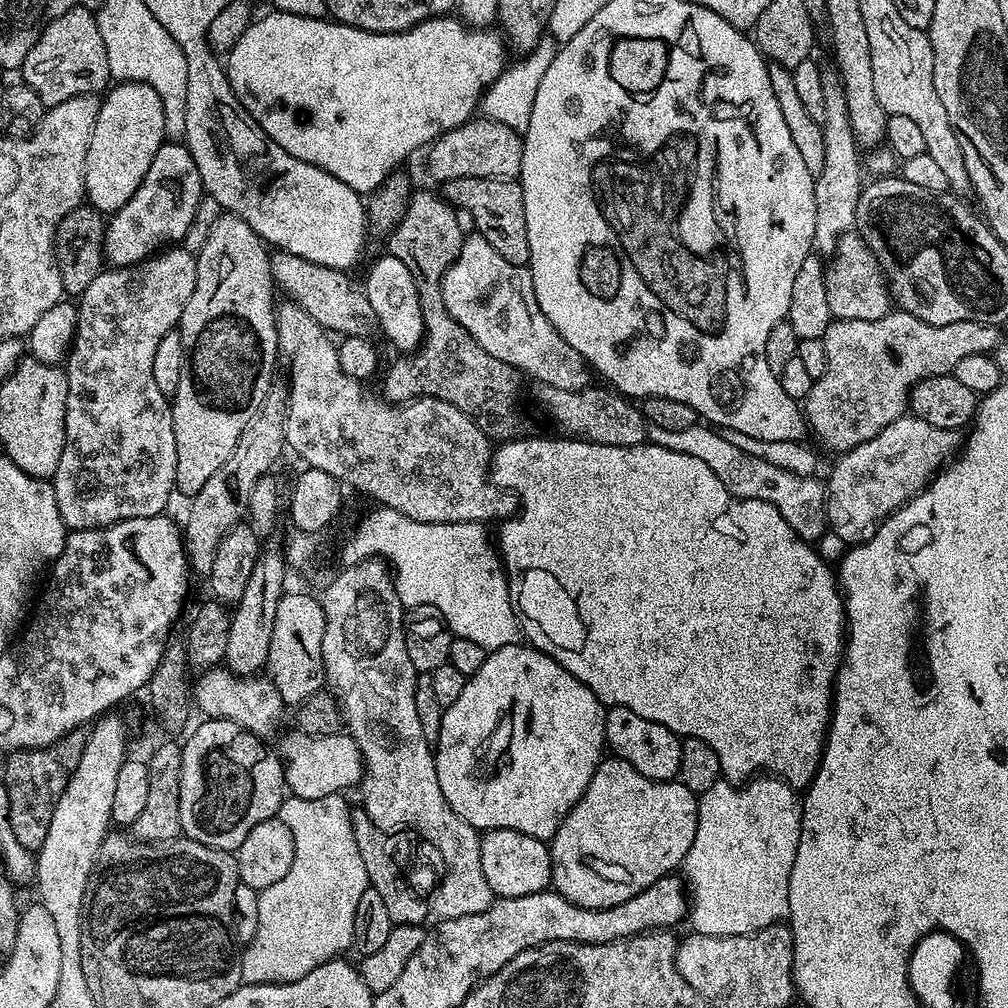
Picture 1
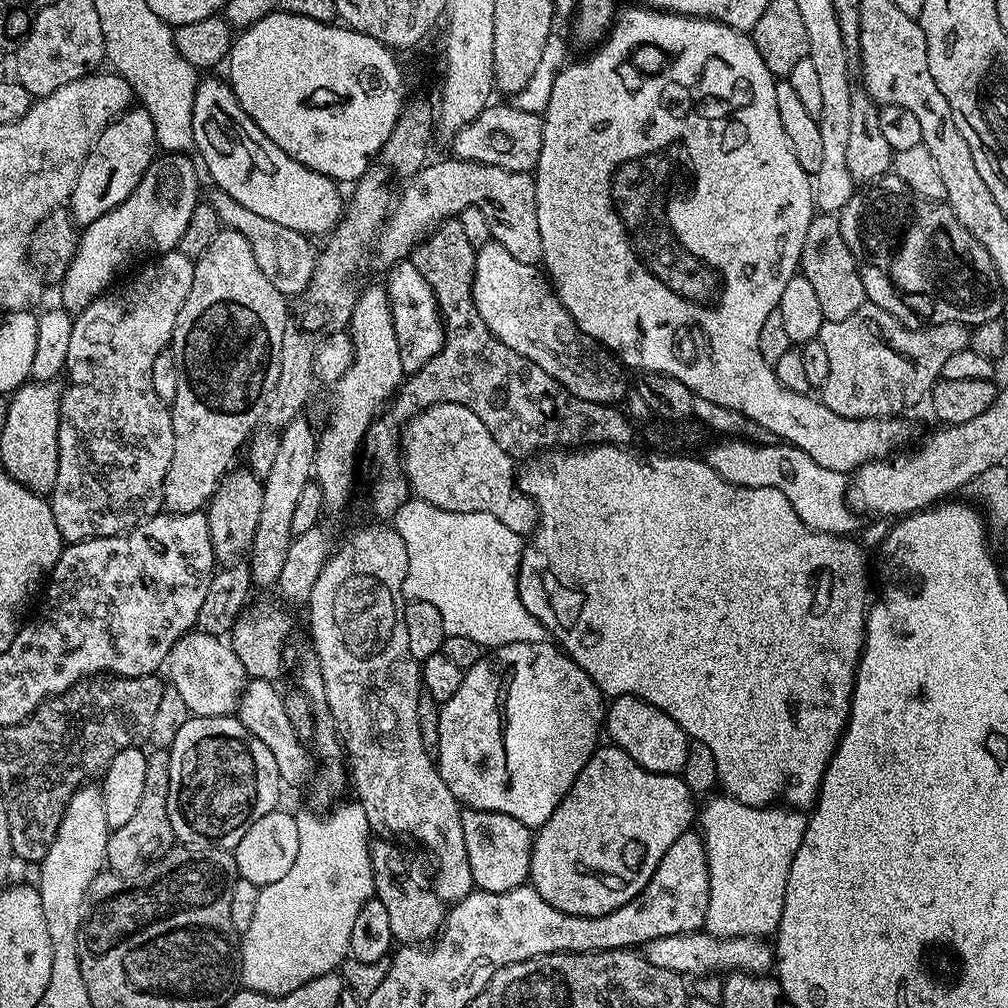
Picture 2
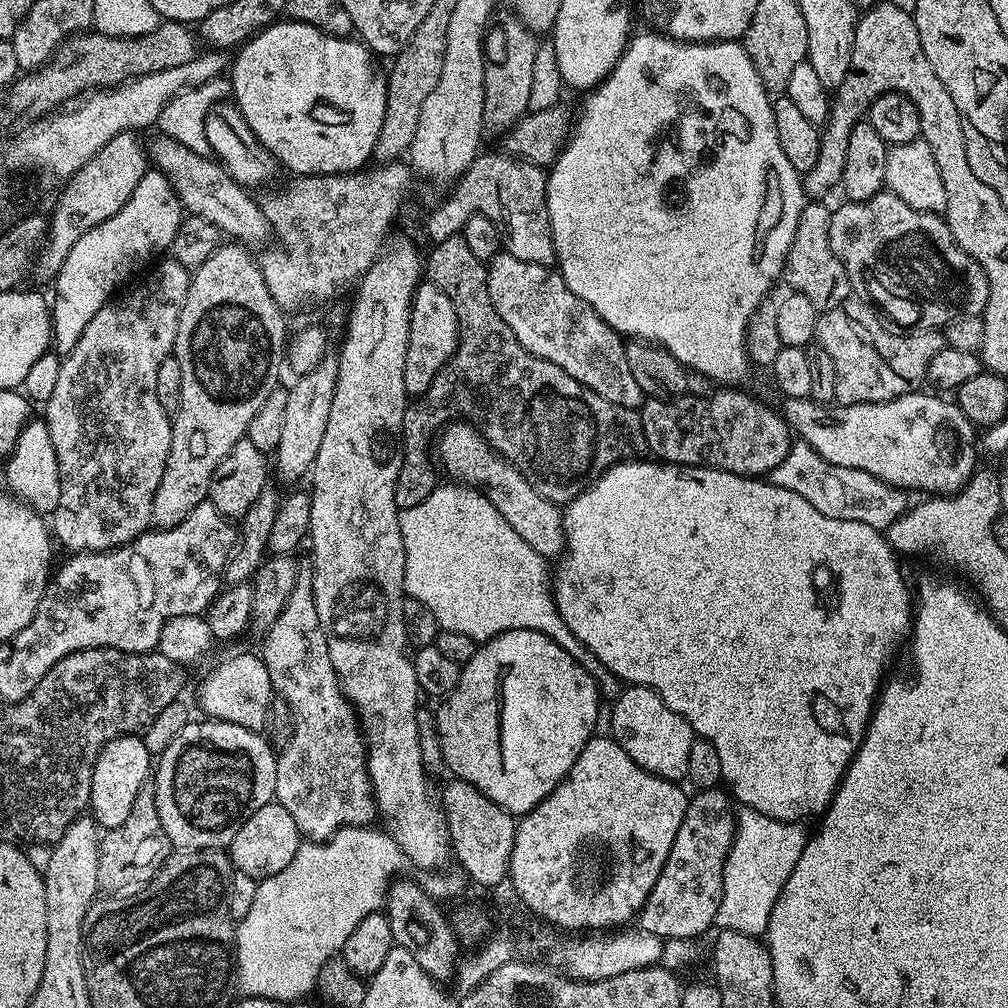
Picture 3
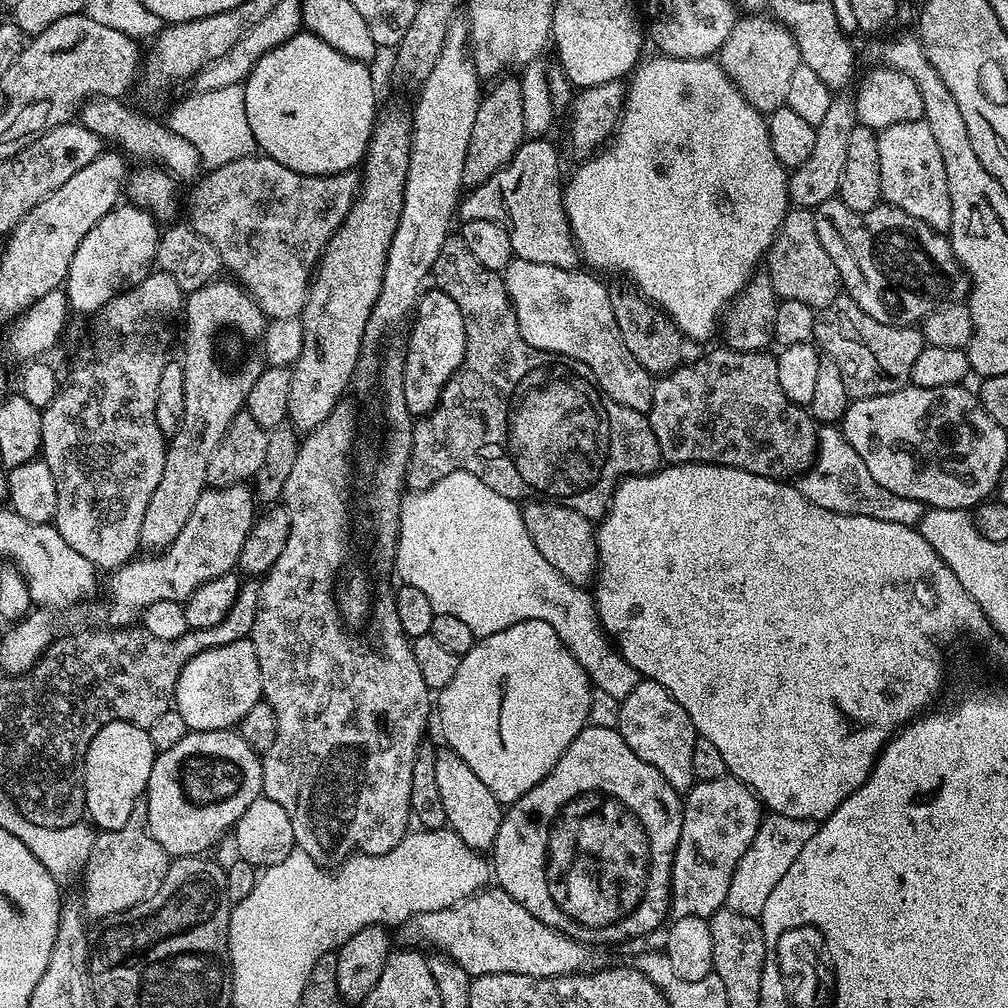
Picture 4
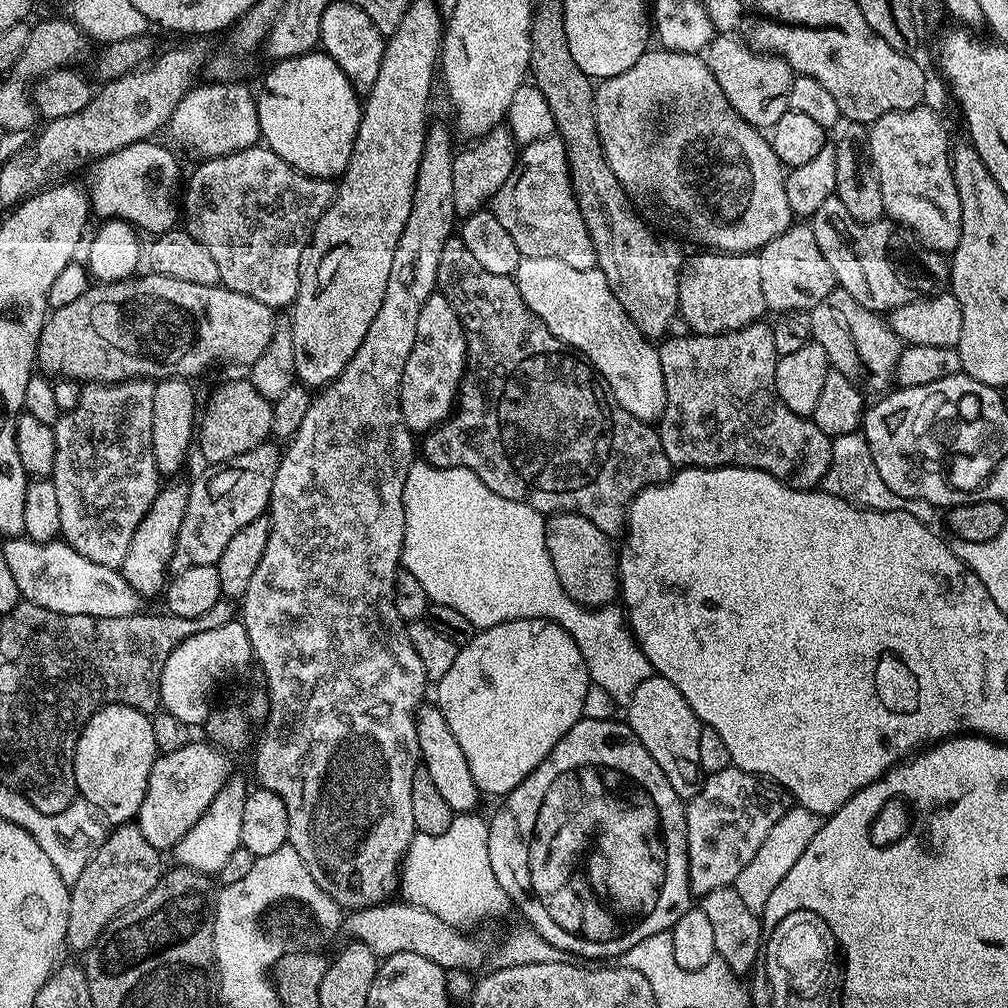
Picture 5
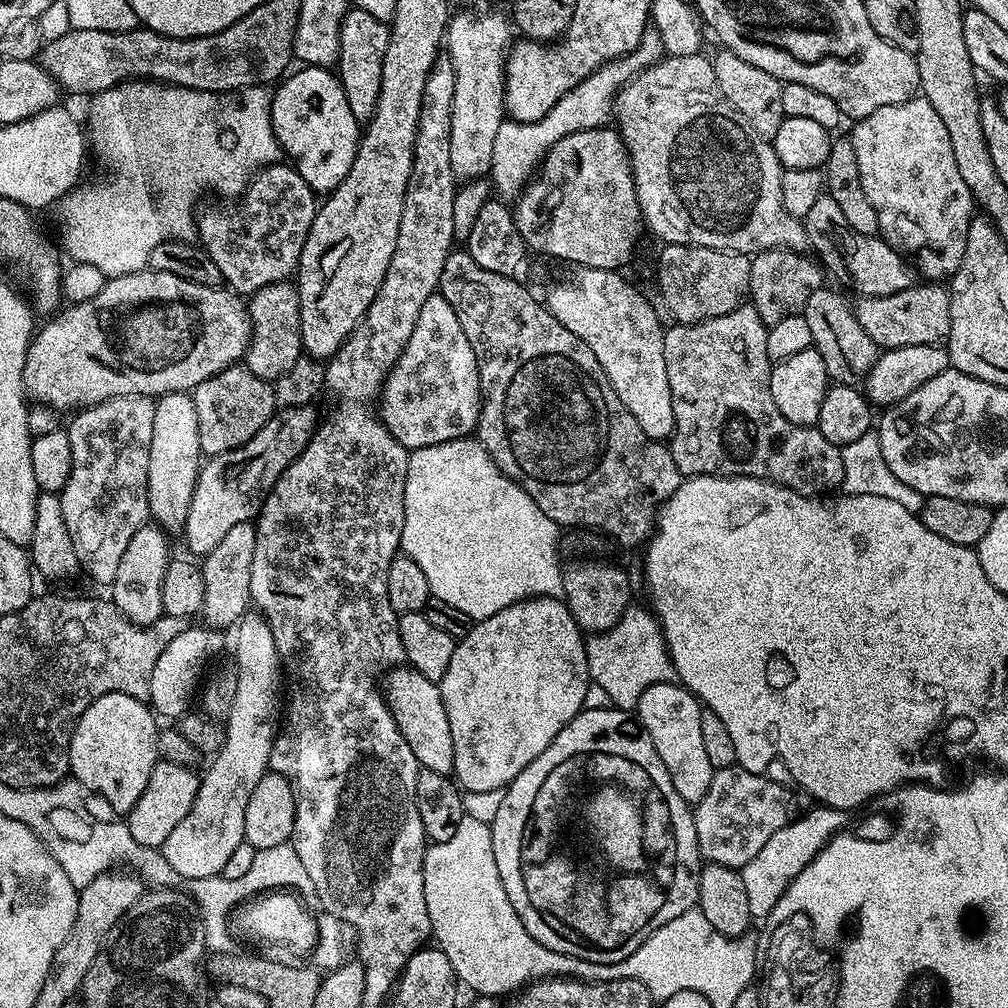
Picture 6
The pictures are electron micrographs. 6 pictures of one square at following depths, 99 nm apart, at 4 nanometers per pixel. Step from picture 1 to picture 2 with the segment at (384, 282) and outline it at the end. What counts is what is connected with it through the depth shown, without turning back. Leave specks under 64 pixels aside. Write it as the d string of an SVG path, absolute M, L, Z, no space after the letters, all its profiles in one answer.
M411 259L402 260L399 264L387 269L386 287L388 289L388 301L390 302L390 314L394 320L394 338L398 340L398 358L402 358L402 370L411 374L422 370L430 358L434 358L442 350L444 345L444 317L440 314L440 307L434 298L434 290L430 290L430 282L418 274L418 266L412 264Z

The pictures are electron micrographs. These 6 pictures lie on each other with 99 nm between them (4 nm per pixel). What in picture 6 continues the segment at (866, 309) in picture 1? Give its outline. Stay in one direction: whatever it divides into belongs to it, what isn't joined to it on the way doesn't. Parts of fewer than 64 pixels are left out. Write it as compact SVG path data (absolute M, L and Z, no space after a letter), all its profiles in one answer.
M775 248L755 253L751 261L748 296L762 322L769 326L782 322L782 318L801 315L806 306L806 298L810 298L810 294L814 294L814 290L825 283L821 265L811 255L802 252Z

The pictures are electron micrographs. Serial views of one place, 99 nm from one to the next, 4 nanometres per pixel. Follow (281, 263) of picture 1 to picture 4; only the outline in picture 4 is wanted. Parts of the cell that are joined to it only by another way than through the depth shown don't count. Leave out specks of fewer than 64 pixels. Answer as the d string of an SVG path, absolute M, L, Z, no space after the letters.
M92 96L80 106L78 113L79 123L94 130L101 140L120 144L116 145L121 153L129 157L137 156L140 162L151 162L159 165L177 182L192 182L201 175L202 165L198 150L186 142L180 134L174 134L174 130L168 127L163 119L154 120L150 116L142 116L132 108L124 105L123 99L115 96Z

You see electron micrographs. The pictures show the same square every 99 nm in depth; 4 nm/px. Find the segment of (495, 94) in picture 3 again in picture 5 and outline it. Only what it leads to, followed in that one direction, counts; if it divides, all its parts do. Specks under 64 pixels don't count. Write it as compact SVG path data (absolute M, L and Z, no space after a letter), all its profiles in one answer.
M506 126L490 130L484 136L477 136L464 149L457 151L452 158L454 170L454 210L457 217L465 218L472 216L485 207L502 190L502 186L510 178L510 174L518 167L518 145L512 137L512 132Z

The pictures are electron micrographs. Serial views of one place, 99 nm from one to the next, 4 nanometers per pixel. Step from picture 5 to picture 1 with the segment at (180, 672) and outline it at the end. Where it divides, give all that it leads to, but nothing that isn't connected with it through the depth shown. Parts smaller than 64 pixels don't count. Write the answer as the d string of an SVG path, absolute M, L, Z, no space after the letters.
M295 731L286 732L279 737L278 755L284 766L284 782L291 795L298 798L322 798L329 790L339 789L336 788L339 784L355 785L364 779L364 759L356 750L352 736L306 736Z

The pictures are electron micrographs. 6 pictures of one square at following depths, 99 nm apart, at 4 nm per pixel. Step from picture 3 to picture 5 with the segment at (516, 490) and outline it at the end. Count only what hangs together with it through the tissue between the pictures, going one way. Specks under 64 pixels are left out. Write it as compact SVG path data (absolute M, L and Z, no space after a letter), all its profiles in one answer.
M557 512L547 517L544 525L546 548L554 562L554 570L558 574L558 582L562 582L562 590L574 598L584 608L607 608L617 603L620 596L620 561L618 548L613 537L608 536L590 518L582 518L577 512Z

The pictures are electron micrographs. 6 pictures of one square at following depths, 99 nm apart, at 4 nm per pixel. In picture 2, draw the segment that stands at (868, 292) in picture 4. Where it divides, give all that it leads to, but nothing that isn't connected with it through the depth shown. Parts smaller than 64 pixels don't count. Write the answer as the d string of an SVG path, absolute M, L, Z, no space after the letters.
M889 174L853 192L838 219L846 246L867 271L868 268L872 271L872 277L869 275L866 280L867 299L907 328L926 328L929 324L975 326L1005 315L1006 293L1000 288L998 270L994 270L990 254L986 254L982 242L974 239L966 226L958 222L954 210L946 202L924 200L914 195L906 182Z

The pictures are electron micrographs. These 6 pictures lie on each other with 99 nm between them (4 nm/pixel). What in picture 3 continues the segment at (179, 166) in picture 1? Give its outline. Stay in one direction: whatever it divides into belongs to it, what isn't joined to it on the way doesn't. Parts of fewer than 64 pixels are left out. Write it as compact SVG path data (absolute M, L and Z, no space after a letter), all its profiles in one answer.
M149 170L144 173L142 182L134 186L134 194L126 198L126 206L122 206L118 214L94 226L94 230L86 230L86 234L74 242L70 254L66 254L66 262L62 262L54 277L60 297L56 304L51 305L52 344L58 357L66 357L70 350L74 350L90 318L94 318L94 314L113 299L119 284L127 285L127 280L143 264L151 265L157 257L171 249L174 234L178 234L178 226L185 215L172 183L161 172Z

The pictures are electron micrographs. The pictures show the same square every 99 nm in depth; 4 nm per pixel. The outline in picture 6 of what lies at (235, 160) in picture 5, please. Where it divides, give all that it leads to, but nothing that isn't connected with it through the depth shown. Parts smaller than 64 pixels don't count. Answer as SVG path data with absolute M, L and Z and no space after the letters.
M288 162L269 164L260 169L248 184L248 189L238 202L224 202L221 208L208 208L198 216L198 240L205 252L214 258L218 270L222 270L224 284L237 294L251 294L262 290L262 286L287 281L300 265L302 246L306 234L316 217L317 193Z

